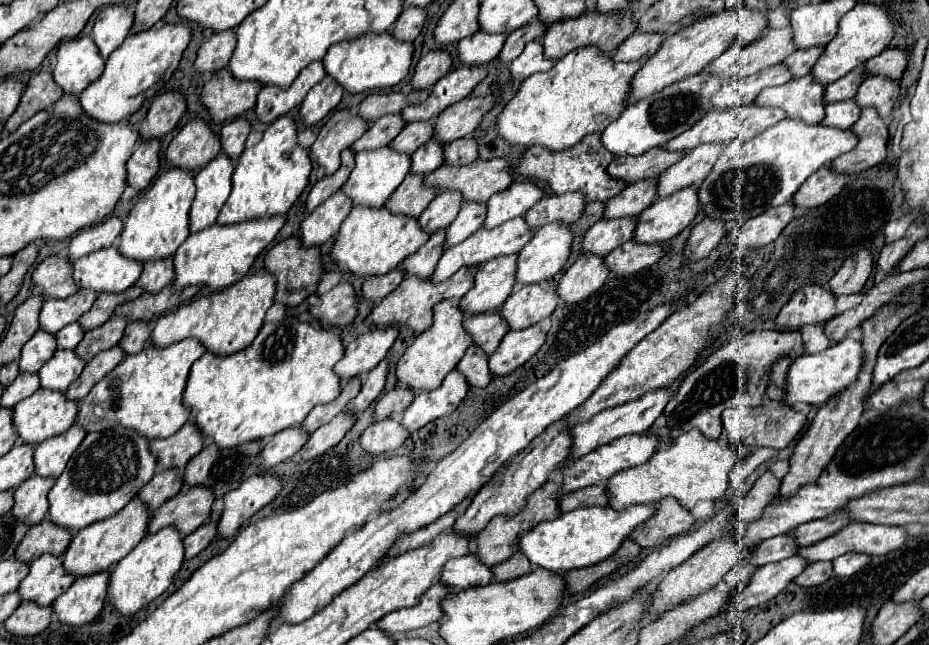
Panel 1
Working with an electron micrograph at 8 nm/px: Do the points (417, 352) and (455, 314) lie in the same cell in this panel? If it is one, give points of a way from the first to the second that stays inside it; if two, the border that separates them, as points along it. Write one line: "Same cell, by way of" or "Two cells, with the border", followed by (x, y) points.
Same cell, by way of (441, 338)

